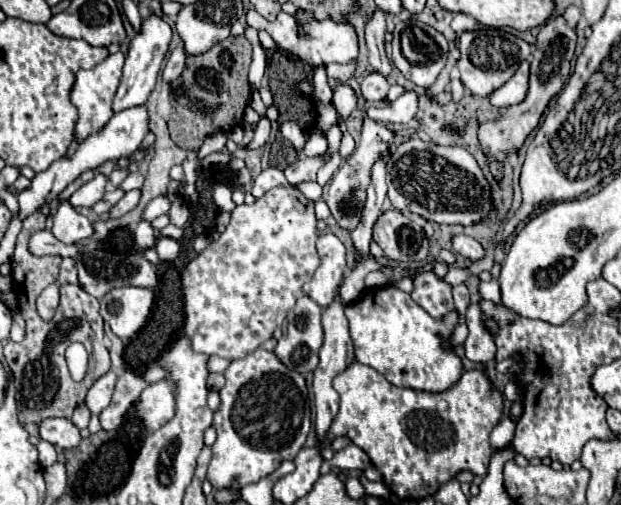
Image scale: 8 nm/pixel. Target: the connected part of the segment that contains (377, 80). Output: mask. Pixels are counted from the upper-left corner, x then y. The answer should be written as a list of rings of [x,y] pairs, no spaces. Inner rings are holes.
[[[369,73],[363,77],[363,83],[361,83],[361,97],[365,101],[379,101],[379,99],[385,99],[387,97],[387,91],[389,91],[389,83],[383,75],[377,75],[377,73]]]

